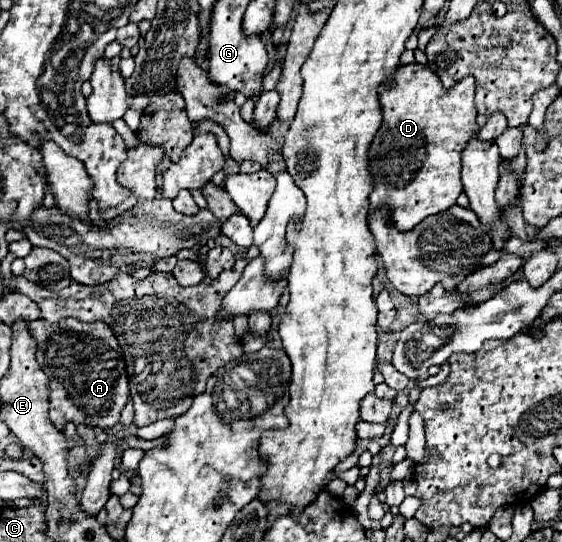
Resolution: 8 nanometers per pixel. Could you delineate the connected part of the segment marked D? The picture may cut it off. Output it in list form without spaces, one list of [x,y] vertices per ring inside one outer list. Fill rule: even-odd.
[[[408,64],[396,72],[392,86],[380,88],[384,122],[370,146],[374,174],[370,212],[388,206],[392,210],[392,226],[412,230],[424,218],[454,206],[462,192],[462,152],[480,130],[474,106],[476,80],[474,76],[466,76],[456,86],[444,88],[428,66]]]

